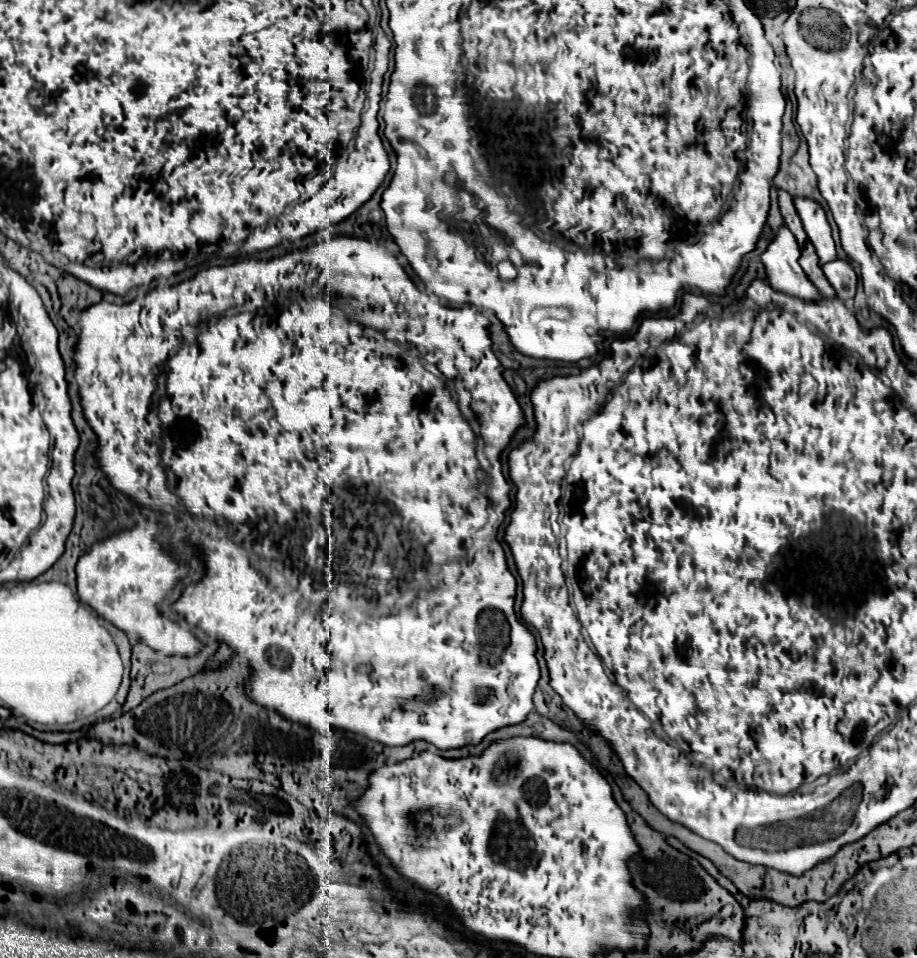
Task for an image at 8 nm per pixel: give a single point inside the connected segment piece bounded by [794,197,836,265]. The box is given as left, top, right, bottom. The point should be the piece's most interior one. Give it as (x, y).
(813, 218)

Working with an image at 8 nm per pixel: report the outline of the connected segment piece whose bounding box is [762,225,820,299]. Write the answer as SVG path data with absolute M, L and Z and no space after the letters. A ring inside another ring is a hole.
M780 227L774 241L762 253L762 263L768 273L768 281L776 291L796 295L800 299L820 299L816 287L808 283L802 267L798 265L800 247L788 227Z

